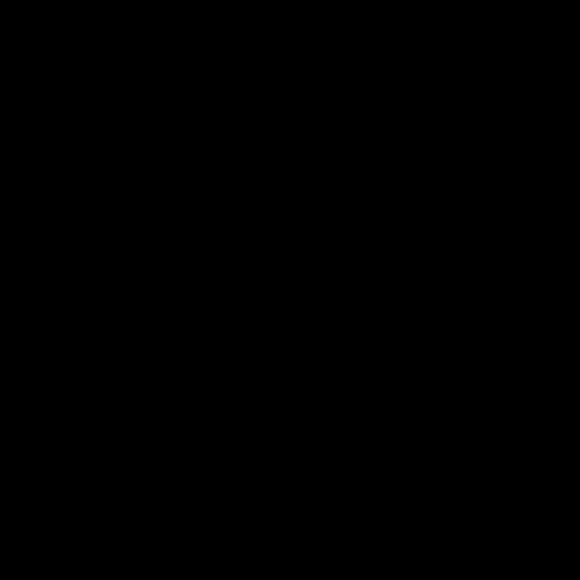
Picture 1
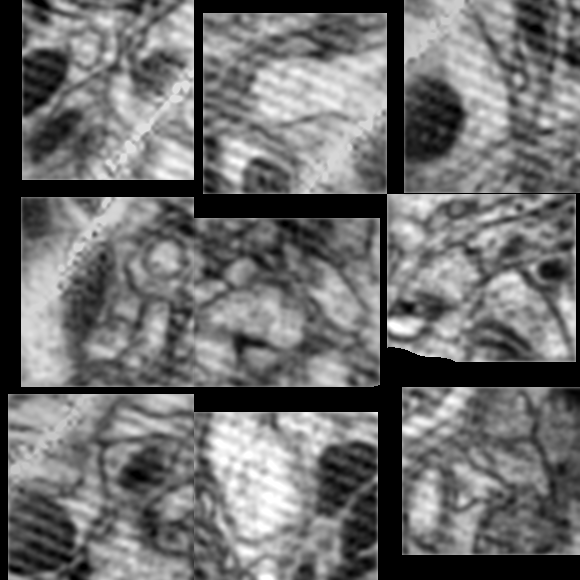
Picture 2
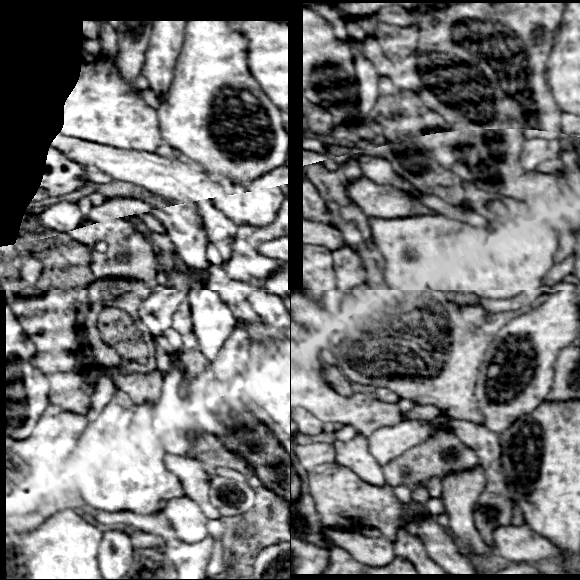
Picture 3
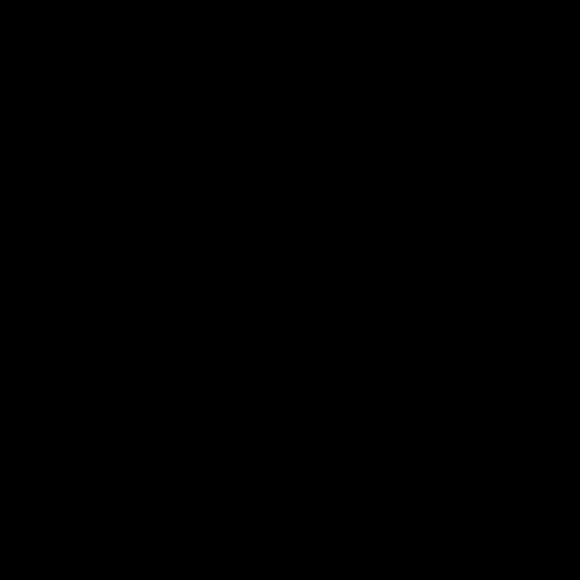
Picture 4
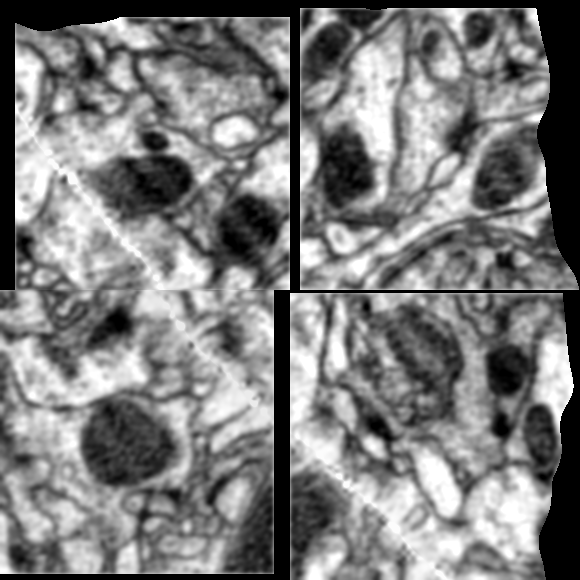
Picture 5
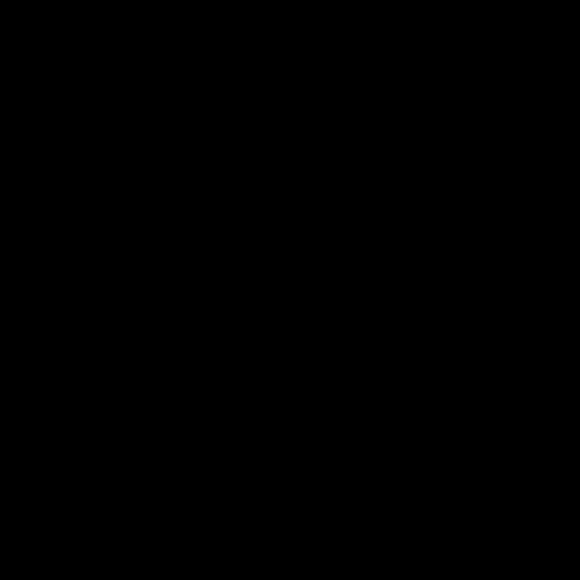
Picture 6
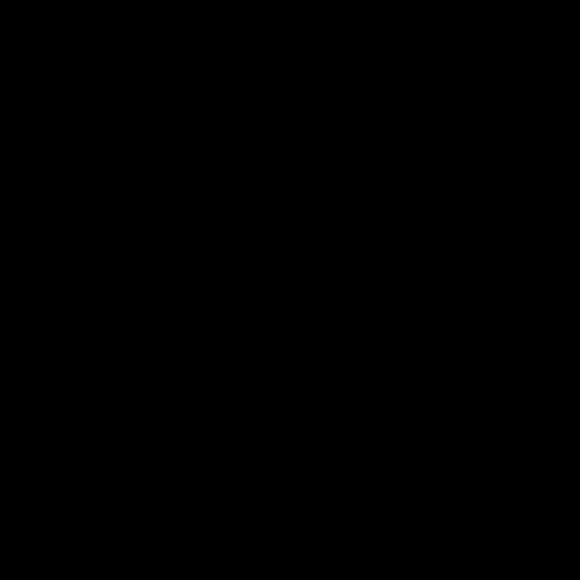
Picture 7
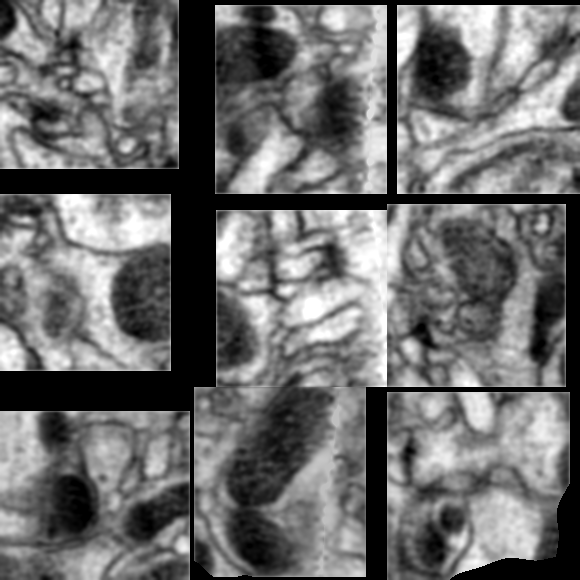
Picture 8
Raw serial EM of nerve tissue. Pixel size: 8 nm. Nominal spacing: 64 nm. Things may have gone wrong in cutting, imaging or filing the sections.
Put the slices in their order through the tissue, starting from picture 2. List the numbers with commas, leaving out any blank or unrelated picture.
2, 3, 8, 5

